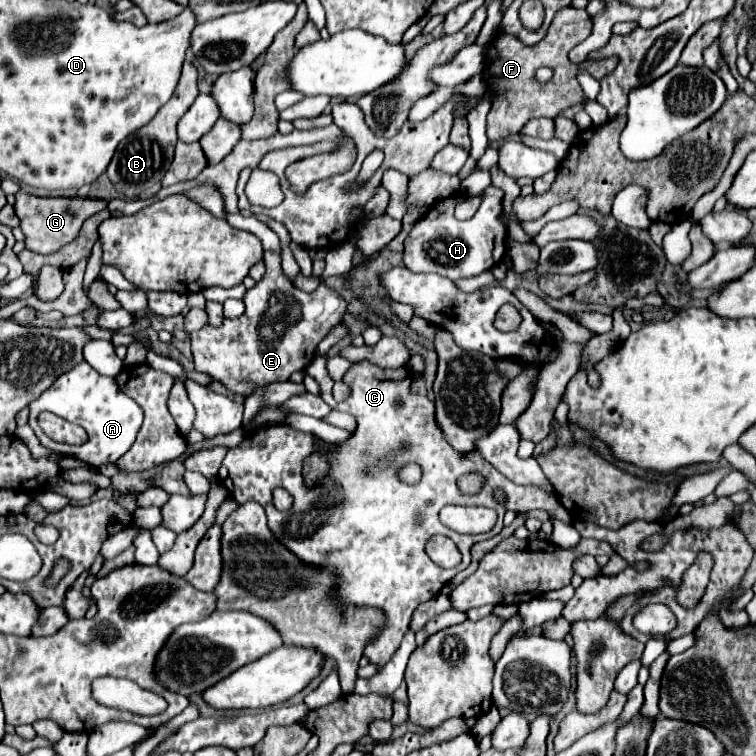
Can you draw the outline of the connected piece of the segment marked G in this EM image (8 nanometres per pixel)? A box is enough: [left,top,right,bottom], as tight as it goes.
[16,192,106,254]

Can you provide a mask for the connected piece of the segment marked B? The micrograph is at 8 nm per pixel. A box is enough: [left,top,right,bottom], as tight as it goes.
[106,62,198,200]

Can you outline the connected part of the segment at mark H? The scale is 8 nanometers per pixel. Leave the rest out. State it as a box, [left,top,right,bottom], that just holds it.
[404,188,506,278]

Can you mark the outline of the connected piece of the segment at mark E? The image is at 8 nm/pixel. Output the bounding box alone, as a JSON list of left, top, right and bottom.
[190,252,346,396]

